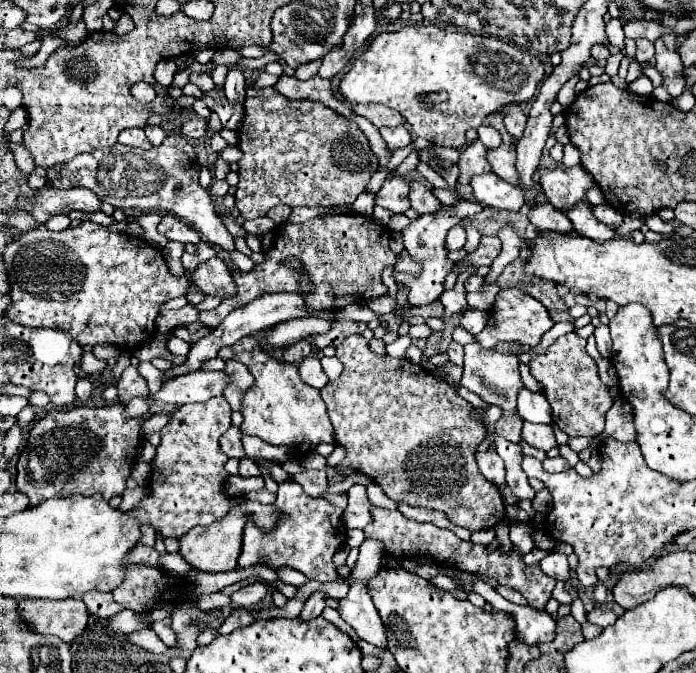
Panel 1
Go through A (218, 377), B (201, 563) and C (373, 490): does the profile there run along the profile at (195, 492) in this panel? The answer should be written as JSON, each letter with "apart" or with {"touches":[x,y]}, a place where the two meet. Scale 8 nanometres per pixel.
{"A":{"touches":[200,401]},"B":{"touches":[206,525]},"C":"apart"}

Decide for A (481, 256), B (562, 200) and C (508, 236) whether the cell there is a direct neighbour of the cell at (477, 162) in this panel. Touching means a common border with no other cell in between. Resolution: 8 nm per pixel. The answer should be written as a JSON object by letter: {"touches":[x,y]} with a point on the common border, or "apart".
{"A":"apart","B":"apart","C":"apart"}

